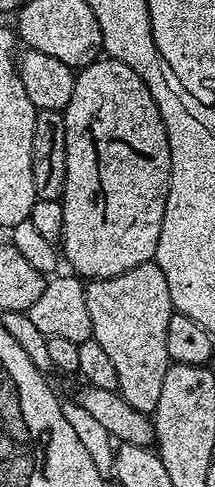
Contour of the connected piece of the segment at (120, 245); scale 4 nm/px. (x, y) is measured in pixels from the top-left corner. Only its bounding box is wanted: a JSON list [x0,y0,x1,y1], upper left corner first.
[62,57,170,280]

